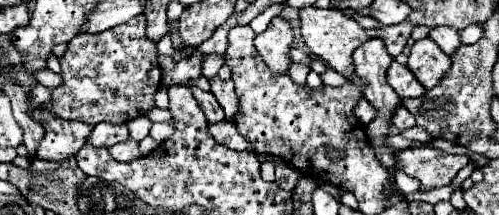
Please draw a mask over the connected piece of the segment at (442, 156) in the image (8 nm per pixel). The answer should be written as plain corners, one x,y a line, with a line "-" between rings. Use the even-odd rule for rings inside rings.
430,145
418,149
404,149
396,155
396,167
404,169
406,175
418,179
424,191
434,187
450,185
456,173
468,165
468,155
450,155

